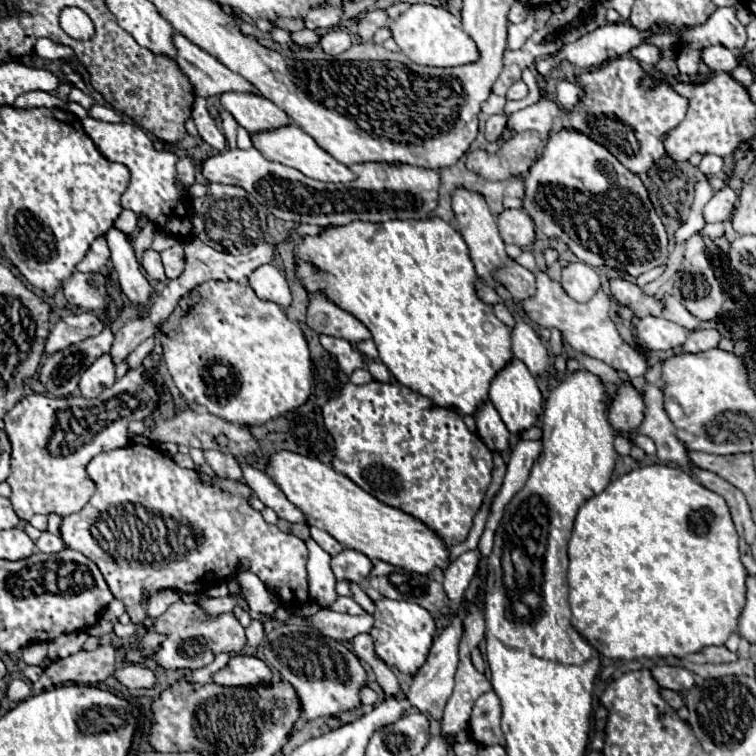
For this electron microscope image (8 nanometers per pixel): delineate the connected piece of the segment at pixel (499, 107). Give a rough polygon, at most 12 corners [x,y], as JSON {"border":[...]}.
{"border":[[490,93],[482,103],[488,115],[504,111],[504,97]]}

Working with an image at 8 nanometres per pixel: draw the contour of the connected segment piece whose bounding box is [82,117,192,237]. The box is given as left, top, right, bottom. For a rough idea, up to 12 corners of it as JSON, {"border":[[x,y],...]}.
{"border":[[86,117],[98,151],[130,171],[122,207],[188,237],[178,157],[134,123]]}

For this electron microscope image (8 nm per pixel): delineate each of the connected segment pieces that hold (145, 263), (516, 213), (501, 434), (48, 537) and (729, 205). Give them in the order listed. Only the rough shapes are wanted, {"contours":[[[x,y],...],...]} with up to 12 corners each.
{"contours":[[[152,249],[142,255],[142,267],[152,281],[164,281],[160,255]],[[502,209],[498,229],[504,243],[528,247],[534,221],[524,209]],[[490,401],[474,413],[488,449],[504,453],[510,431]],[[42,531],[36,541],[40,553],[58,553],[66,545],[60,537]],[[730,187],[716,191],[702,209],[706,223],[728,219],[738,195]]]}

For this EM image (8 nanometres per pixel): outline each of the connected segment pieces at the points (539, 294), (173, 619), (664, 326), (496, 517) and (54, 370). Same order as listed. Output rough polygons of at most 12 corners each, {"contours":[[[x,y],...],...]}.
{"contours":[[[546,271],[524,315],[630,377],[644,359],[620,337],[604,289],[588,303]],[[172,603],[156,621],[164,669],[200,669],[240,653],[232,613],[208,619],[196,603]],[[642,317],[636,339],[650,349],[684,345],[688,331],[662,317]],[[518,441],[510,451],[502,489],[492,501],[482,559],[492,551],[494,531],[506,503],[524,487],[542,441]],[[104,329],[48,355],[40,383],[52,397],[76,391],[82,373],[110,351]]]}

